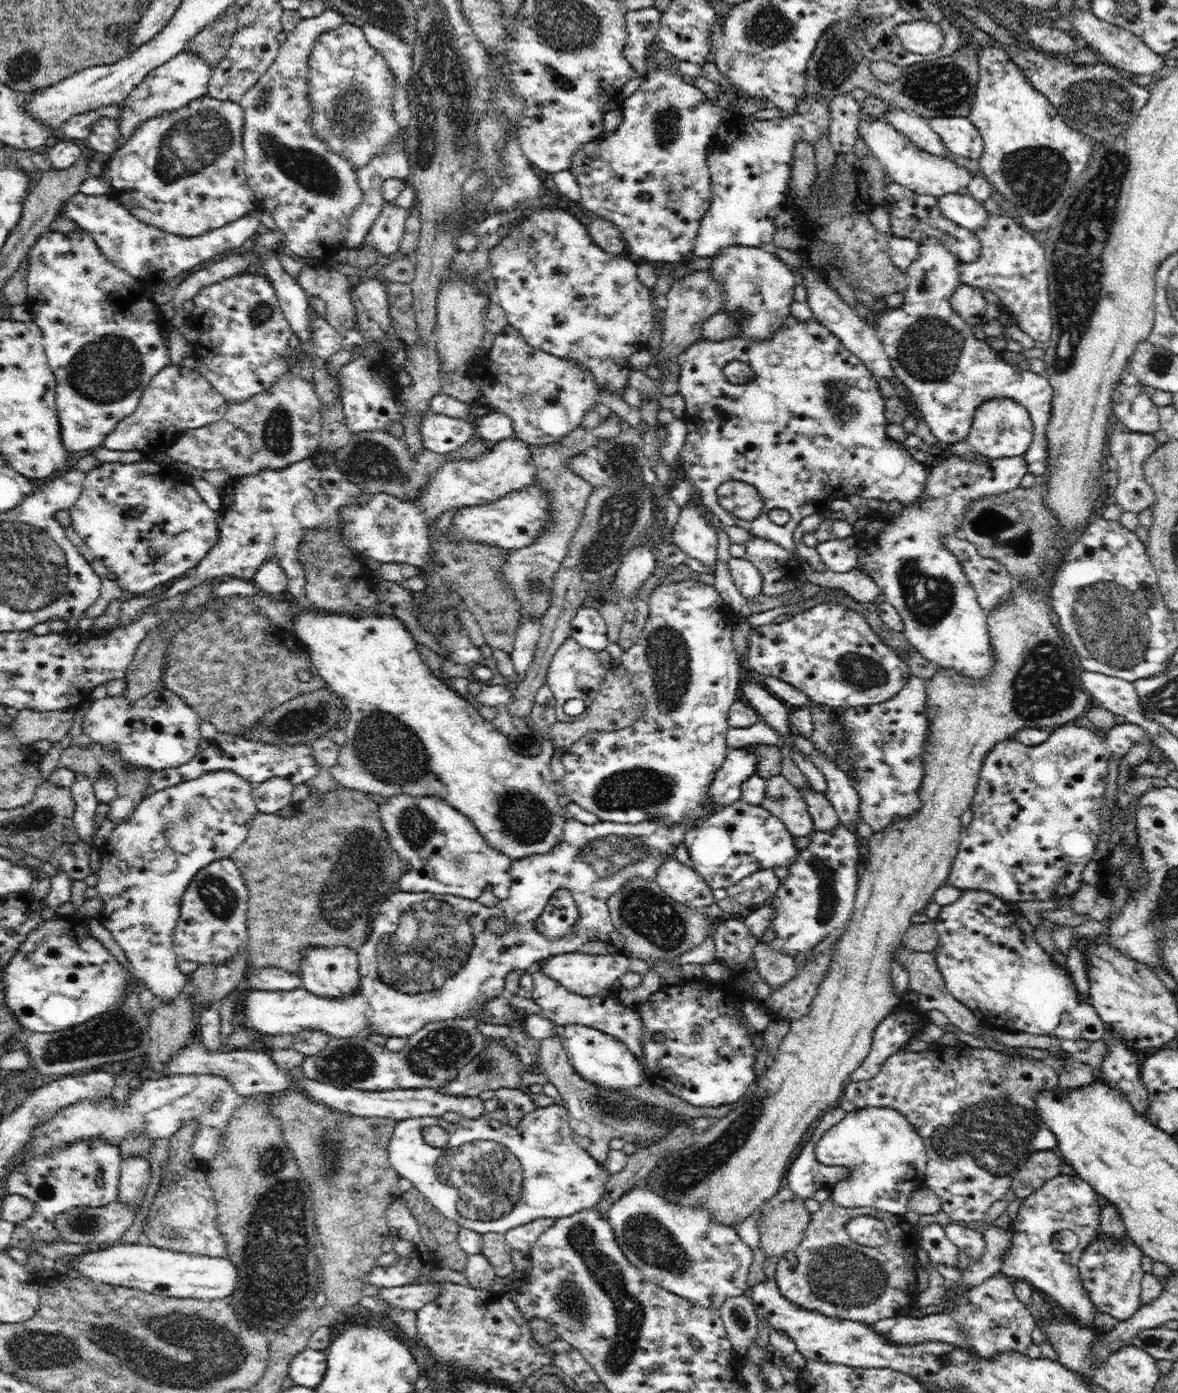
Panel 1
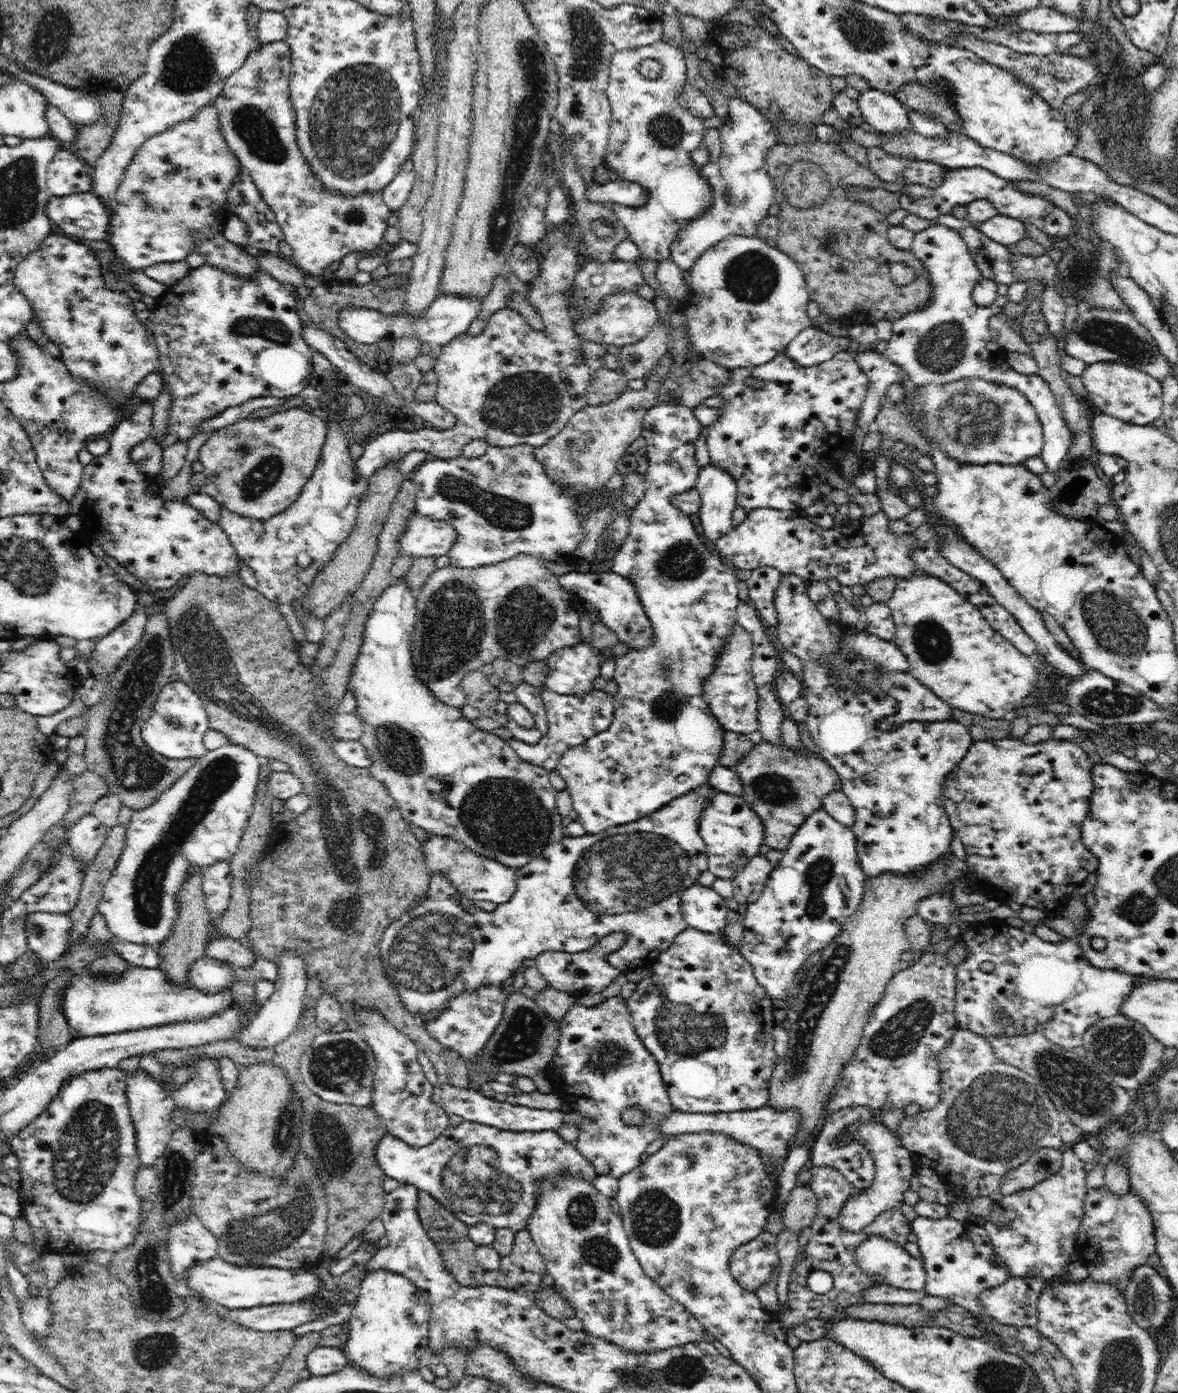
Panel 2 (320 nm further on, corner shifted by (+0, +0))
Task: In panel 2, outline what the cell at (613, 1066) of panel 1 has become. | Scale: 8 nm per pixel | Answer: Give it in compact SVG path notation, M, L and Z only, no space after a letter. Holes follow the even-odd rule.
M621 995L607 998L593 1006L576 1003L566 1012L559 1025L558 1048L546 1073L551 1076L556 1094L571 1103L579 1114L586 1116L578 1126L579 1133L573 1142L574 1146L595 1168L597 1176L610 1175L619 1179L641 1163L640 1156L646 1152L652 1140L668 1138L660 1131L660 1122L662 1116L670 1114L675 1108L672 1107L662 1081L658 1061L646 1050L642 1039L636 1035L626 999ZM629 1106L644 1109L644 1122L640 1126L632 1127L623 1121L622 1111Z

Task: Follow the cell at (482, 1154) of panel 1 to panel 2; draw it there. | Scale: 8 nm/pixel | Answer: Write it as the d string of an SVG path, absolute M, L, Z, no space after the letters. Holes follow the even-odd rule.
M467 1120L455 1127L449 1125L432 1144L422 1148L414 1148L399 1136L387 1132L379 1140L375 1153L378 1166L387 1177L429 1192L468 1227L482 1222L495 1229L508 1228L515 1234L527 1229L544 1181L555 1179L562 1173L572 1173L592 1182L597 1176L595 1168L578 1152L574 1143L564 1141L556 1131L510 1131Z

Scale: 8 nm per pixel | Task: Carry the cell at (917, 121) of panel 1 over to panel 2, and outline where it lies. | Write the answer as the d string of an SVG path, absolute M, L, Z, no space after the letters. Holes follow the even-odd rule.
M870 88L860 93L858 102L863 117L877 133L897 135L912 127L907 108L895 95Z

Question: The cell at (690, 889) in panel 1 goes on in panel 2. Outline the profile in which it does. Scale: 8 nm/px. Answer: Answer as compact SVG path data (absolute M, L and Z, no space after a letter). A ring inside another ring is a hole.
M698 883L682 892L680 910L688 927L721 935L730 911L723 896Z

